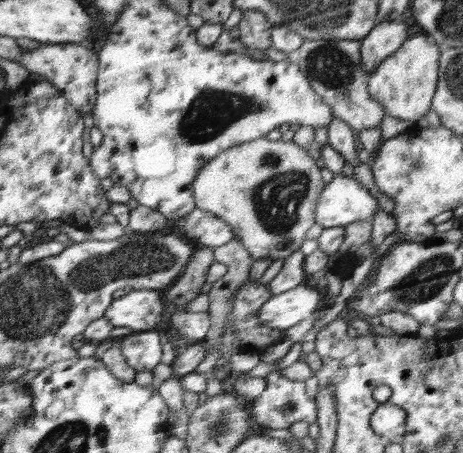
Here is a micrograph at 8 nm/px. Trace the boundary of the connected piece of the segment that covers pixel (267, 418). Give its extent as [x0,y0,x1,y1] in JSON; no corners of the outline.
[251,369,317,429]

